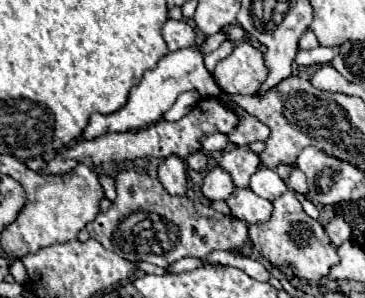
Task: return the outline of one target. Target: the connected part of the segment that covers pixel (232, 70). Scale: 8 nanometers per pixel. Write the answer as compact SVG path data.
M239 42L233 48L231 56L221 60L215 68L215 82L229 94L255 94L259 90L259 84L263 84L263 80L267 80L267 66L263 60L263 52L251 46L249 42Z

